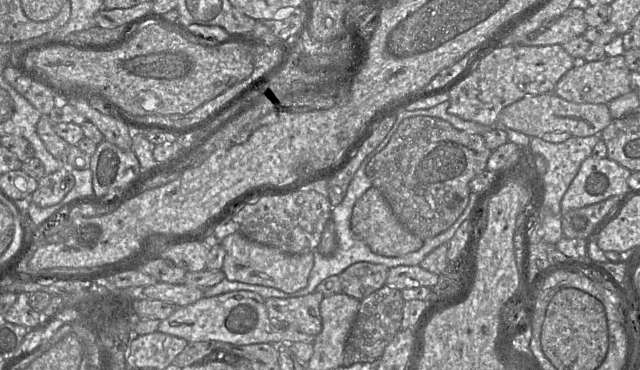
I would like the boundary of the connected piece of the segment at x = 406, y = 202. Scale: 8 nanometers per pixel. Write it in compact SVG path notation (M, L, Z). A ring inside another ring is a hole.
M413 116L406 118L399 125L397 131L391 137L388 144L384 149L375 153L375 150L370 155L370 161L366 167L366 175L371 180L372 186L377 188L382 195L385 197L386 201L390 205L394 215L398 221L406 227L411 233L421 238L423 241L426 239L432 239L438 234L446 231L450 226L452 226L459 216L463 213L467 207L469 201L471 200L471 191L469 189L469 182L477 176L479 173L484 171L487 167L487 161L491 155L491 150L486 145L483 136L481 134L467 133L462 130L454 128L449 122L435 117L430 116Z

